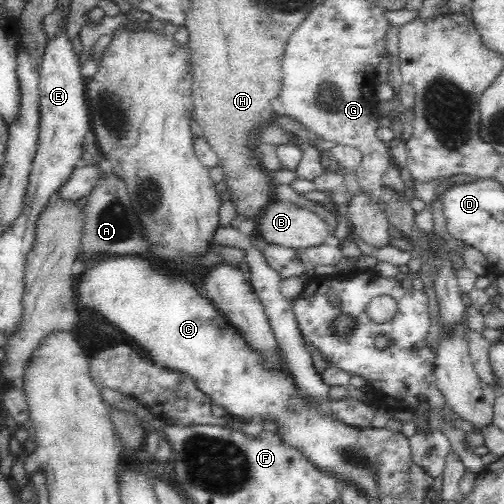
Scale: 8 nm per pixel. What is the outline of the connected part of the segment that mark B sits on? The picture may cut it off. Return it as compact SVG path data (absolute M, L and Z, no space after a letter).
M270 200L260 210L255 218L255 229L264 240L270 244L285 246L303 252L309 246L318 246L327 242L331 238L335 238L339 232L329 234L326 222L312 211L298 206L295 203L284 200Z

